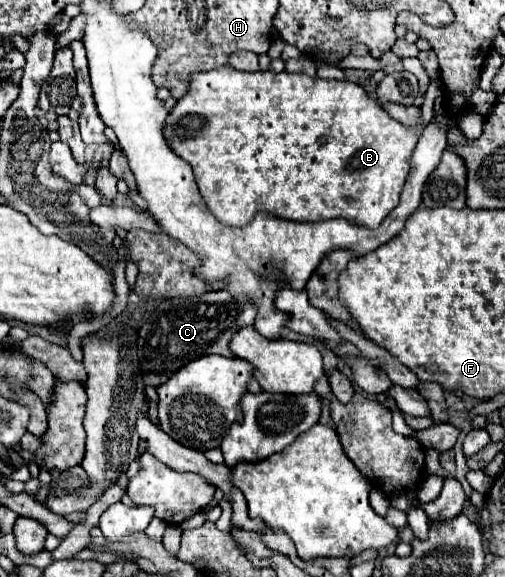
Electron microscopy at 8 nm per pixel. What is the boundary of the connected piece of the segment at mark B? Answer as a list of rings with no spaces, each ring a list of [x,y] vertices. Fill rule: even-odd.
[[[223,65],[223,67],[207,71],[207,73],[193,73],[191,75],[191,83],[189,83],[189,89],[187,89],[185,97],[181,97],[177,101],[177,105],[169,111],[169,115],[165,119],[165,127],[163,127],[165,141],[181,159],[185,159],[193,167],[201,197],[205,199],[209,211],[225,225],[245,225],[255,217],[255,213],[265,211],[273,217],[298,222],[319,222],[325,221],[325,219],[333,219],[333,217],[343,217],[353,225],[375,229],[397,207],[399,195],[403,191],[403,185],[405,185],[405,179],[407,179],[407,173],[409,173],[409,161],[411,161],[413,147],[417,145],[421,129],[424,129],[425,125],[434,116],[434,100],[444,93],[440,79],[431,81],[421,107],[421,127],[409,129],[409,127],[401,125],[399,121],[395,121],[393,117],[389,117],[389,113],[373,97],[369,97],[361,85],[357,85],[353,81],[329,81],[329,79],[309,77],[309,75],[303,75],[303,73],[295,75],[295,73],[287,73],[287,71],[283,71],[283,73],[271,73],[271,71],[245,73],[245,71],[237,71],[229,65]]]

